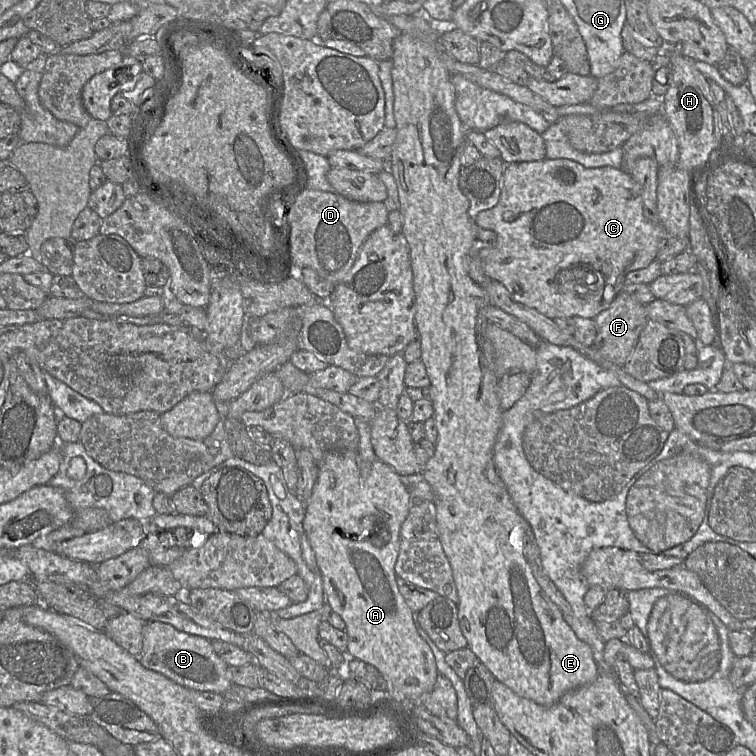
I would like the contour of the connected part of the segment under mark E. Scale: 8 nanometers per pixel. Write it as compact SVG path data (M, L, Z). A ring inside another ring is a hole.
M400 34L394 40L393 56L391 58L391 61L392 61L392 73L391 74L392 74L392 84L393 84L393 94L394 94L393 110L394 110L394 117L395 117L395 121L396 121L395 129L396 129L397 135L396 135L395 142L393 144L393 150L392 150L390 159L389 159L389 162L387 162L387 163L388 163L388 167L391 171L391 173L392 173L392 175L393 175L395 181L396 181L397 188L398 188L398 195L399 195L399 201L400 201L400 209L399 210L400 210L400 212L403 216L402 235L406 239L408 246L409 246L411 267L412 267L412 272L413 272L413 287L414 287L414 296L415 296L415 317L414 317L414 319L415 319L417 334L419 335L420 342L421 342L421 360L423 361L423 363L426 367L426 371L427 371L427 374L428 374L429 379L430 379L431 402L432 402L433 409L434 409L433 417L435 419L435 423L436 423L436 427L437 427L437 431L438 431L438 439L437 439L437 442L435 444L434 455L424 465L423 475L424 475L425 480L431 486L433 493L434 493L434 503L435 503L436 510L437 510L438 538L439 538L439 540L442 544L444 552L445 552L445 554L446 554L446 556L449 560L450 566L452 568L453 578L454 578L454 582L456 584L456 588L457 588L457 592L458 592L457 606L458 606L459 624L460 624L462 634L464 635L464 637L467 640L467 647L470 648L472 650L472 652L476 655L478 660L481 661L488 668L488 670L491 672L491 674L493 675L495 680L505 684L512 691L514 691L517 695L524 697L526 699L529 699L529 700L531 700L531 701L533 701L533 702L535 702L535 703L537 703L541 706L549 707L549 706L552 706L555 703L557 703L559 701L559 699L564 694L566 694L567 692L592 683L597 678L597 676L599 675L599 666L597 665L597 663L594 659L593 652L592 652L592 649L590 648L590 646L588 644L586 644L585 642L583 642L582 640L580 640L576 636L575 632L572 630L572 628L569 626L569 624L565 621L559 607L554 602L552 602L550 600L550 598L546 595L546 593L543 591L543 589L540 587L537 580L535 579L533 572L532 572L532 569L531 569L531 566L529 565L529 563L528 563L528 561L527 561L527 559L524 555L524 530L522 529L522 519L524 519L524 518L519 513L517 507L513 503L504 483L502 482L501 478L499 477L499 475L497 473L497 470L496 470L496 467L495 467L495 464L494 464L494 461L493 461L493 449L494 449L494 445L495 445L498 433L499 433L500 428L501 428L502 413L503 413L503 410L500 407L500 402L499 402L499 398L498 398L498 394L497 394L498 382L499 382L500 377L496 374L496 371L495 371L492 345L484 336L485 324L488 323L488 321L487 321L487 319L485 318L485 315L484 315L484 309L485 309L486 306L488 306L490 304L489 297L488 297L487 293L485 292L485 290L483 289L483 287L481 285L475 283L469 277L469 275L466 271L466 268L465 268L465 257L467 256L467 254L468 254L468 252L469 252L469 250L470 250L470 248L473 244L473 241L476 239L476 228L480 228L480 227L477 227L475 222L471 222L471 220L468 216L469 201L465 197L465 195L462 193L462 191L460 190L460 187L459 187L459 172L460 172L460 169L461 169L460 158L462 156L465 144L467 143L466 133L467 133L467 131L475 131L475 130L467 130L463 126L463 124L462 124L462 122L461 122L461 120L460 120L460 118L457 114L457 111L456 111L456 108L455 108L456 91L455 91L453 84L450 81L451 74L448 72L446 66L444 65L444 63L441 59L441 45L440 45L439 39L436 40L436 43L435 42L424 42L424 41L417 39L417 38L414 38L410 35Z

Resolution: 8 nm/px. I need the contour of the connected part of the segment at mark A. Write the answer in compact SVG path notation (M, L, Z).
M358 449L331 450L318 463L318 477L305 504L303 526L321 572L326 603L346 624L346 656L373 665L390 689L420 703L421 697L432 691L439 672L432 650L418 634L413 611L406 604L396 581L400 529L411 506L410 492L392 467L379 459L370 464L363 462Z

